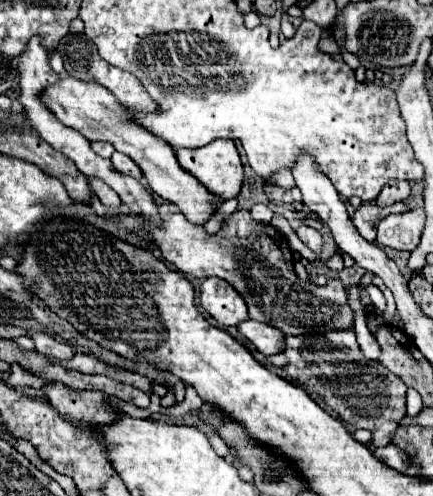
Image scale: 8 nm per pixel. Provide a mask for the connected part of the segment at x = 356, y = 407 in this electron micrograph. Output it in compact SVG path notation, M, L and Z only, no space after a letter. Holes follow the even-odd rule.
M329 331L319 337L287 337L283 353L289 357L289 365L281 369L287 381L317 393L343 423L355 429L369 429L373 433L373 443L367 445L371 451L391 443L401 419L407 415L407 387L393 373L385 371L379 361L367 361L363 357L353 331ZM315 343L327 343L327 347L315 349Z

